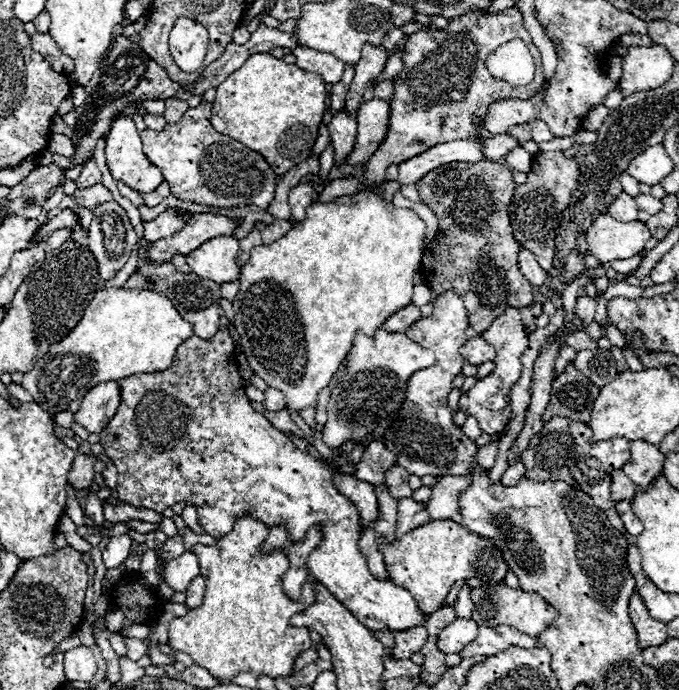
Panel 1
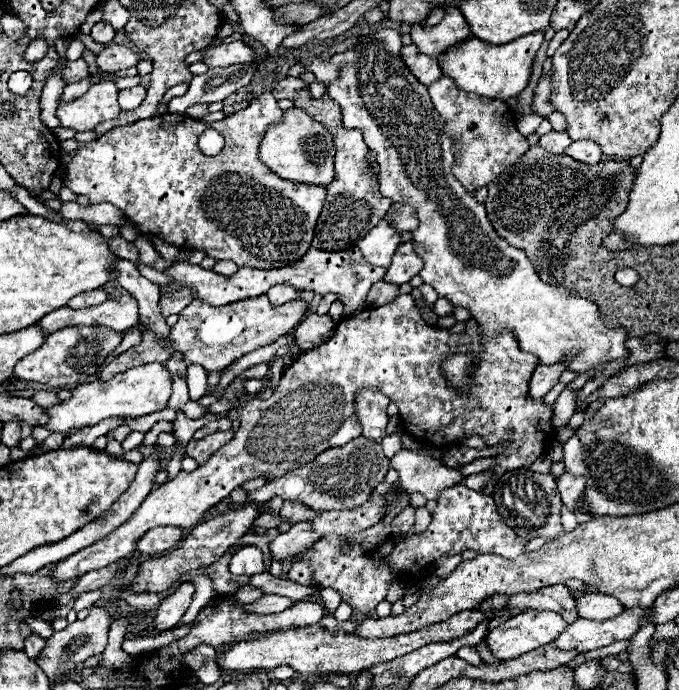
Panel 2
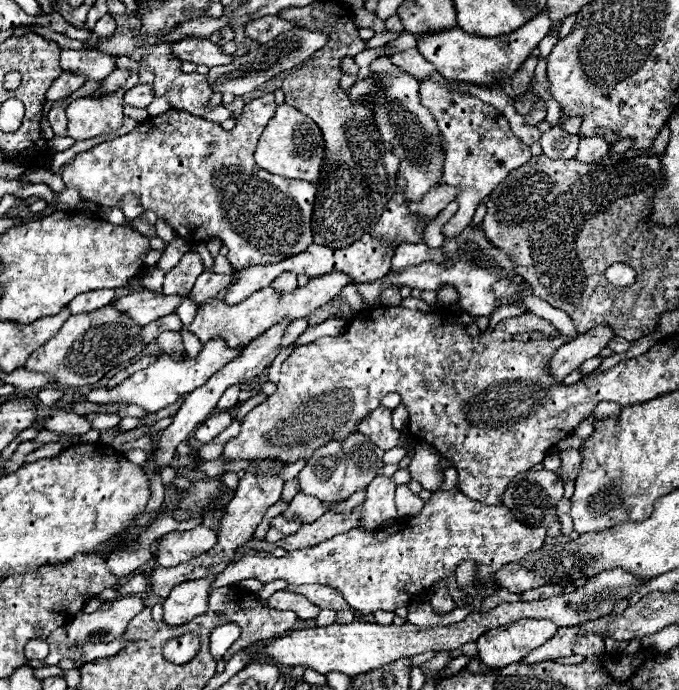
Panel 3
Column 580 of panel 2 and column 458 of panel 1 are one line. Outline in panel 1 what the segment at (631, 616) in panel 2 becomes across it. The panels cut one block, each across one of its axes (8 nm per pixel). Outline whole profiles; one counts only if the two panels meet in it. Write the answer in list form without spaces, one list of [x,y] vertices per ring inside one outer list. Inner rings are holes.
[[[458,618],[440,632],[438,648],[442,648],[442,652],[446,654],[460,652],[466,644],[470,644],[476,638],[476,634],[478,634],[478,624],[474,620]]]

